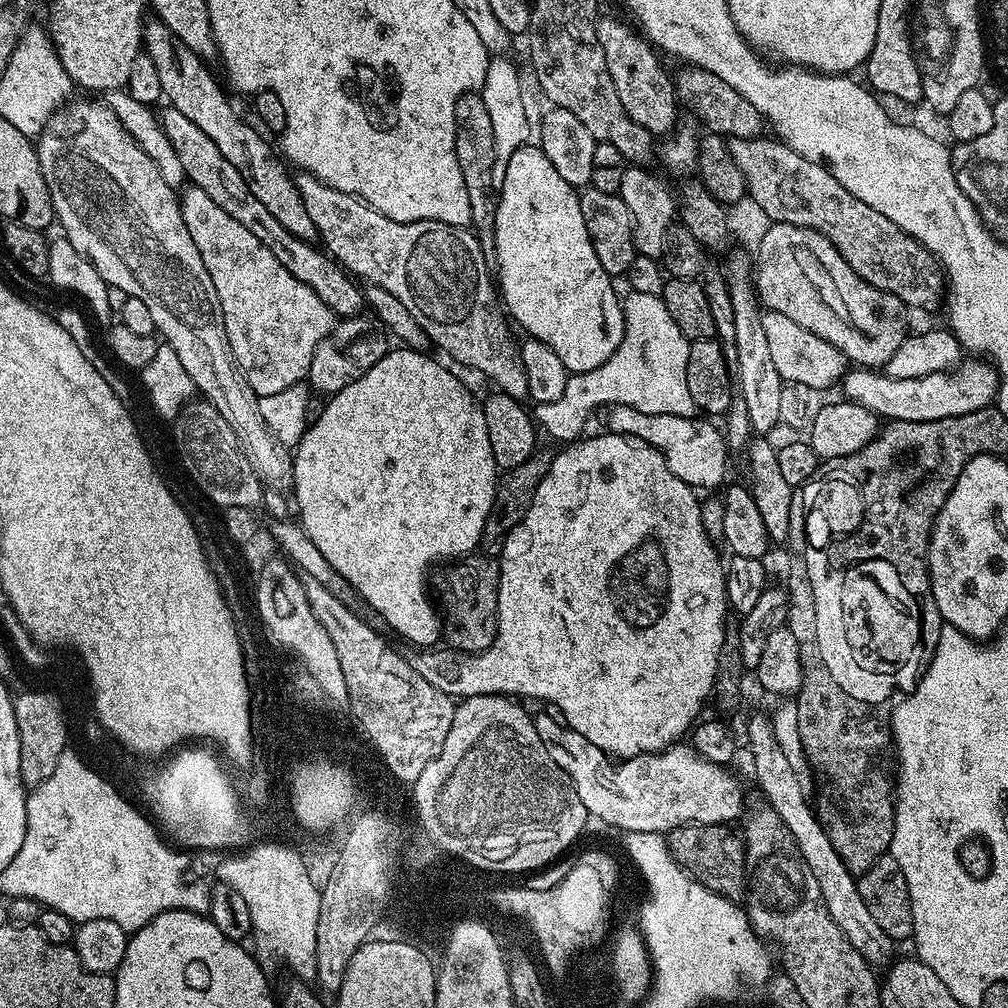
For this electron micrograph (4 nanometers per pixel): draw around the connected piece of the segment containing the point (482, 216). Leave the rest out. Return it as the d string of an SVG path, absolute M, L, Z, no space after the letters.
M475 91L460 96L454 106L454 154L458 158L458 170L462 170L462 182L466 182L466 194L470 198L471 231L476 234L476 241L489 266L496 263L496 247L494 246L494 230L496 229L497 193L492 185L492 173L495 164L495 146L493 123L490 122L489 111L483 98Z

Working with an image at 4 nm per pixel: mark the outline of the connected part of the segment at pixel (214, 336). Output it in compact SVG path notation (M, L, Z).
M73 99L71 102L65 103L59 111L52 114L48 124L41 130L38 139L35 141L38 166L42 166L42 178L46 178L46 190L50 190L54 220L57 225L60 223L59 231L71 242L74 250L78 250L78 254L82 254L92 263L94 270L98 270L100 277L115 291L117 288L120 294L124 296L142 298L142 302L146 302L146 306L150 310L150 318L154 318L156 332L162 337L163 343L169 344L174 350L174 354L178 354L178 362L182 362L182 370L186 370L186 374L190 374L193 389L203 399L210 401L214 410L218 410L218 414L222 414L222 418L226 418L226 422L230 422L230 430L234 430L234 434L238 438L250 466L255 470L257 478L267 487L269 484L270 487L287 493L292 487L293 453L285 444L278 442L278 438L274 438L274 434L270 434L266 422L262 422L262 413L258 410L260 397L252 389L250 382L246 382L246 378L240 372L240 367L236 365L236 359L230 350L230 342L226 338L226 326L222 318L222 306L218 302L218 290L214 290L214 282L210 282L210 274L206 274L206 262L202 262L202 254L198 250L194 238L190 238L190 230L186 230L186 222L182 222L182 212L177 193L166 182L166 178L162 178L158 166L154 166L154 162L150 162L150 157L134 142L134 138L130 138L130 134L122 126L122 122L118 122L114 110L110 110L107 103L100 101L99 104L96 101L99 99L88 99L92 100Z

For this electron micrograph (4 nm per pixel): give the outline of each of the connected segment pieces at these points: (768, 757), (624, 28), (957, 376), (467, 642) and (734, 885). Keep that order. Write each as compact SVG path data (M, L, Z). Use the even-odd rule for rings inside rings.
M752 716L748 720L748 752L752 755L752 772L756 775L756 784L760 787L761 794L768 799L765 800L767 807L772 808L774 814L778 814L778 818L786 822L786 830L794 834L794 842L798 842L798 850L802 850L802 858L806 858L818 881L818 890L822 890L830 918L838 922L838 930L846 934L850 946L864 955L869 965L887 965L893 959L894 942L885 934L882 926L878 926L870 906L862 898L857 877L844 865L838 850L834 850L831 835L826 831L825 825L824 828L820 825L815 810L808 805L808 800L804 797L804 784L800 781L787 750L780 745L775 726L764 716Z
M601 15L596 22L598 46L602 46L602 54L606 54L606 70L610 70L610 78L614 78L614 90L618 90L622 106L626 106L626 114L630 114L638 126L646 126L653 137L660 138L663 132L671 133L677 127L678 97L674 80L660 65L657 49L635 27L632 28L616 16Z
M984 358L968 359L972 360L965 359L951 371L916 378L890 377L880 370L856 366L844 373L843 395L888 422L934 422L938 418L958 418L958 414L987 408L996 399L998 377L995 367Z
M469 554L449 568L452 569L445 574L444 585L438 590L438 600L446 600L442 612L450 612L460 628L458 642L452 643L451 647L461 654L485 652L496 637L500 565L487 554Z
M683 824L667 833L666 839L670 854L693 880L714 894L736 902L741 899L739 896L743 892L749 891L750 885L748 867L744 861L744 842L732 830L722 824Z

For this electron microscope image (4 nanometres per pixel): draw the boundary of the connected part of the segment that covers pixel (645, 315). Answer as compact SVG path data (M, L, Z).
M633 291L627 295L622 300L624 337L618 350L614 350L614 354L610 354L602 366L589 372L569 375L562 398L535 405L534 420L543 435L545 432L556 440L564 440L560 442L575 442L581 439L585 431L583 428L588 420L588 412L617 404L642 410L642 414L670 414L678 418L693 418L697 415L694 398L690 398L690 386L686 386L690 341L684 337L682 330L678 330L678 322L670 318L670 310L666 310L663 296Z

